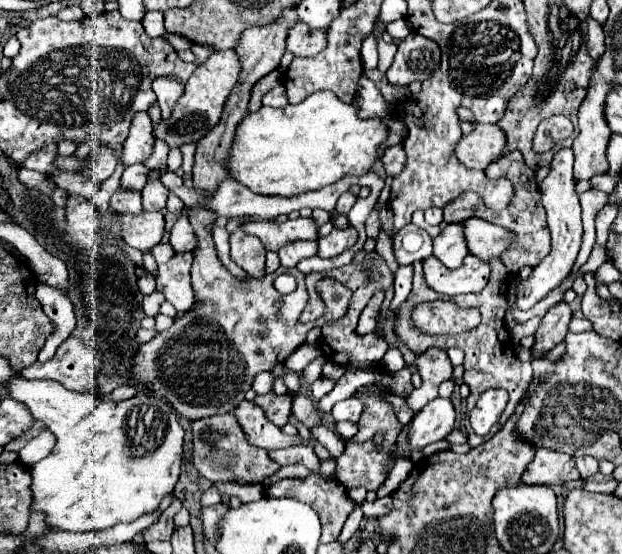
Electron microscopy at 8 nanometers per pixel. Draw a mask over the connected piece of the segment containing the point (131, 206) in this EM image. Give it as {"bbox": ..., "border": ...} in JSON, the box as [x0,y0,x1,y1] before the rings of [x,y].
{"bbox":[109,190,143,214],"border":[[[119,190],[111,202],[109,202],[111,210],[117,212],[127,212],[127,214],[141,214],[143,206],[141,206],[141,192],[129,192],[129,190]]]}

